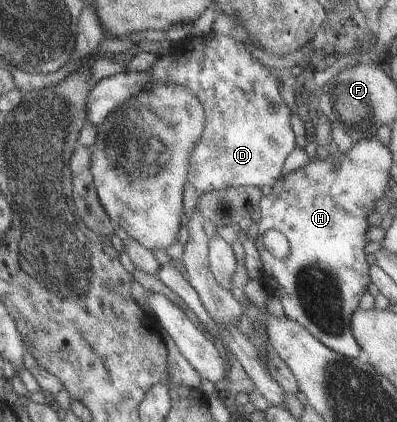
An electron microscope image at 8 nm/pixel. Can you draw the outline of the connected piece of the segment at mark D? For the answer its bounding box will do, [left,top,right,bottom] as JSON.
[86,30,296,194]

